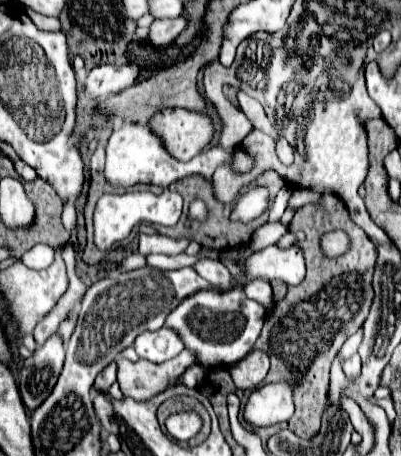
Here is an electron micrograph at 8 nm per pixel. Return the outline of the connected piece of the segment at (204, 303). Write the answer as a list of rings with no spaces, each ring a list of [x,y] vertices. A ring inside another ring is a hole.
[[[237,285],[225,295],[203,289],[185,297],[179,307],[175,307],[171,315],[167,315],[167,327],[175,327],[175,331],[183,335],[185,347],[199,355],[201,365],[229,365],[233,361],[241,361],[251,353],[265,323],[265,315],[267,313],[259,303],[247,299],[243,285]]]

